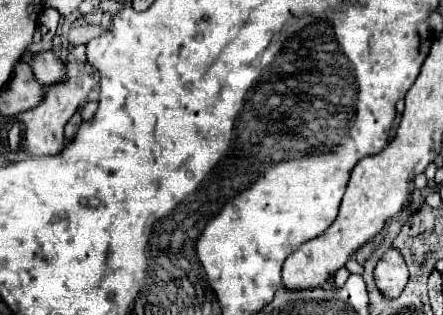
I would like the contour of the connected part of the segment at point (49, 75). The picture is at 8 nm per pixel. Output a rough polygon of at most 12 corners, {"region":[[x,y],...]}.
{"region":[[53,51],[25,53],[21,57],[41,85],[57,83],[65,75]]}

